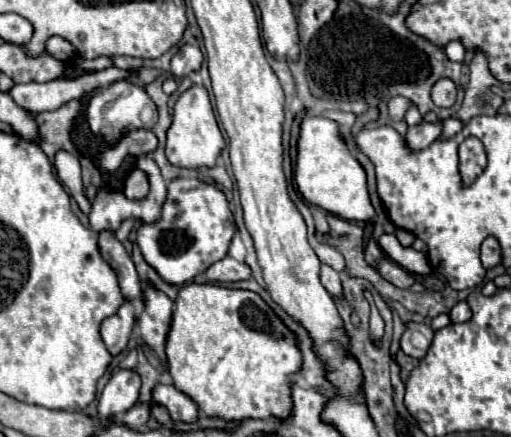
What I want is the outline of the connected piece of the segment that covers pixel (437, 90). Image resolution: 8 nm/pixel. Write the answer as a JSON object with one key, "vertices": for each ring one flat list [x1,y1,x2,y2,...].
{"vertices":[[441,78,433,84,431,88,431,98,433,98,433,104,439,106,439,108,449,108,455,104,455,98,457,98,457,86,453,80,449,78]]}

